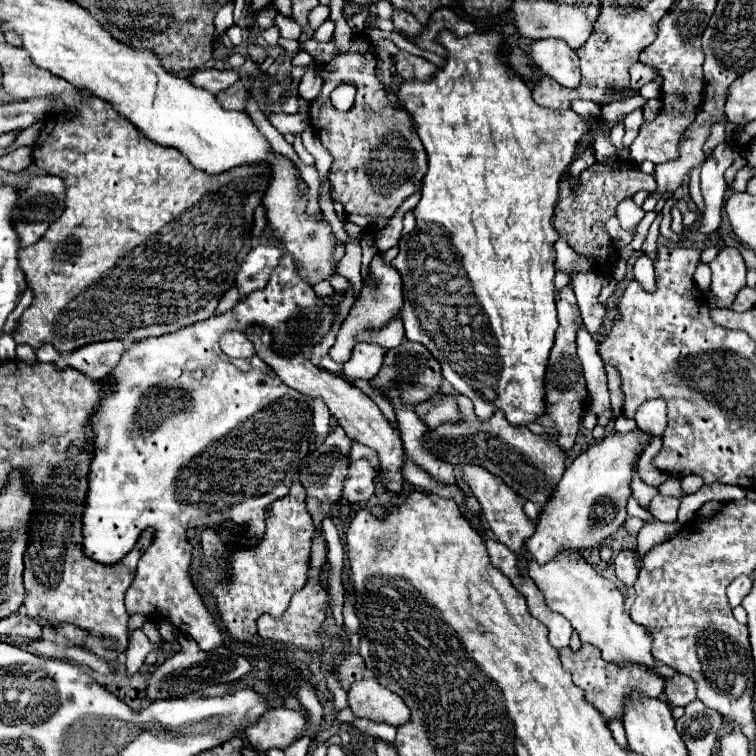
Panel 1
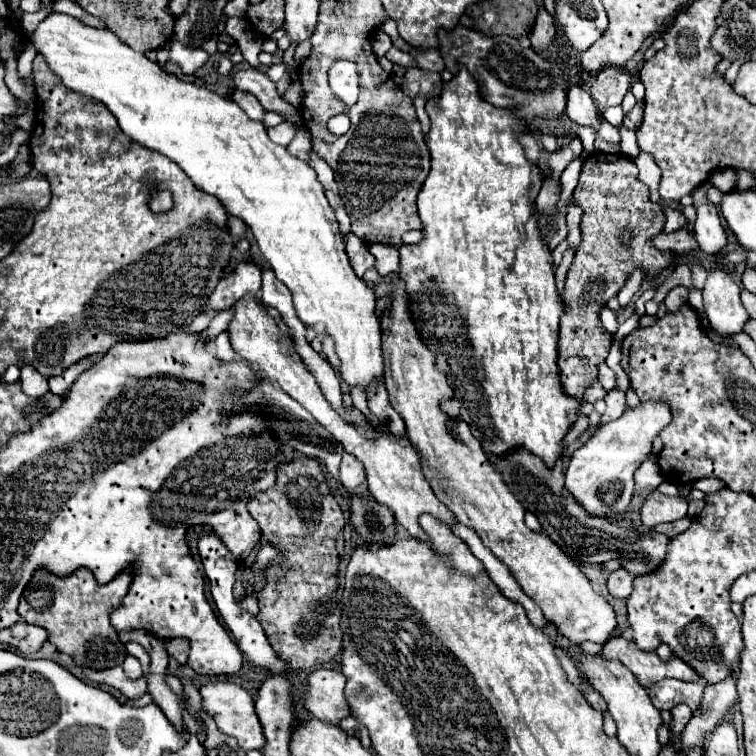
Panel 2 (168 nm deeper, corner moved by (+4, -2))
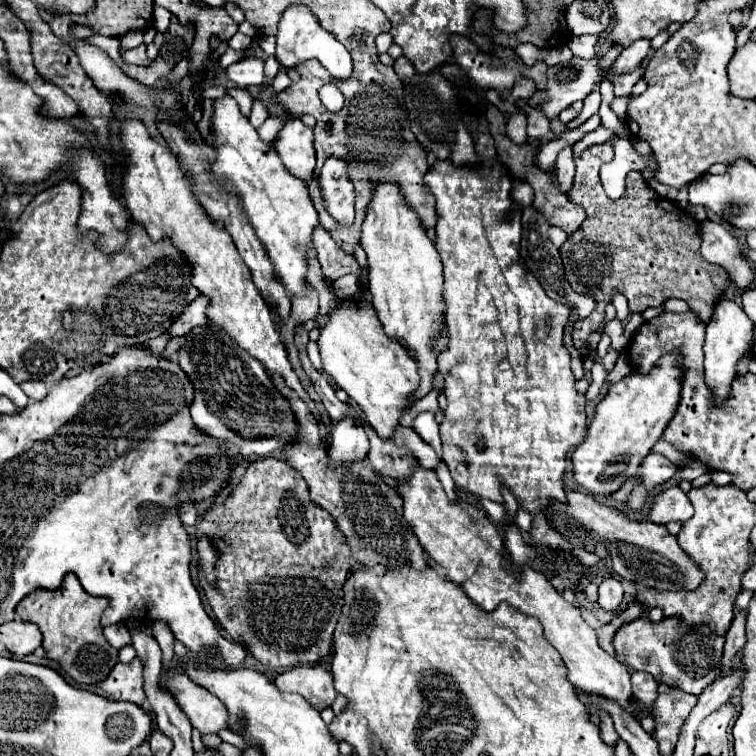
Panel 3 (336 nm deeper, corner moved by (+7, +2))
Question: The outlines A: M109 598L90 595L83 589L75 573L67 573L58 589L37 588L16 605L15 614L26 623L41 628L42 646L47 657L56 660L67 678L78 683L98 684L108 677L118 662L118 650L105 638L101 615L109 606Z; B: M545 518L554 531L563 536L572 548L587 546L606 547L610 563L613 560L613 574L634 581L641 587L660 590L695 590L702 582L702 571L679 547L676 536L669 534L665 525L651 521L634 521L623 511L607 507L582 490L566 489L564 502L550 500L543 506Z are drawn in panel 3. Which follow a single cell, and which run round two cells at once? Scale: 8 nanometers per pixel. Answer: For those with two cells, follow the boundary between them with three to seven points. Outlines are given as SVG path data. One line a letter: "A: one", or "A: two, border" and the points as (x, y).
A: one
B: one

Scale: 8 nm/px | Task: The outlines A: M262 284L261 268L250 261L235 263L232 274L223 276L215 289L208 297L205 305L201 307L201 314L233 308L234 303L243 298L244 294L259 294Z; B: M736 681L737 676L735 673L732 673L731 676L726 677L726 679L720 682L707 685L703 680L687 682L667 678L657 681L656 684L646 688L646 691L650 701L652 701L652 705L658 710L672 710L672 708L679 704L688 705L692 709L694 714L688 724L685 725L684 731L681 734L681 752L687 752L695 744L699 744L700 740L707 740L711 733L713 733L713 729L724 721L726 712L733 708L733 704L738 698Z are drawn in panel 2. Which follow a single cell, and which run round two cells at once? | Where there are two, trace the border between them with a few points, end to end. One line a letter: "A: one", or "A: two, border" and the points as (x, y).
A: one
B: two, border (706, 685), (702, 692), (701, 708), (694, 713)

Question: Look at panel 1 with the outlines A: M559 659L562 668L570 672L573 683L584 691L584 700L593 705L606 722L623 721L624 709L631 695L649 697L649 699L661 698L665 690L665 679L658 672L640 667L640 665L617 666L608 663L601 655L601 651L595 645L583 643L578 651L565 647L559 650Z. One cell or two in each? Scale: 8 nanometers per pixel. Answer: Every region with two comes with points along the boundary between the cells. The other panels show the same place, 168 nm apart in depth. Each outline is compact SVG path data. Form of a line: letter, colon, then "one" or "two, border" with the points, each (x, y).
A: one

